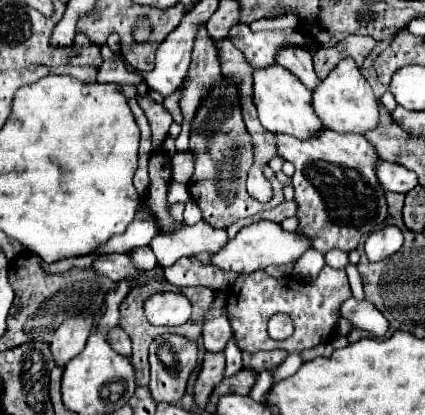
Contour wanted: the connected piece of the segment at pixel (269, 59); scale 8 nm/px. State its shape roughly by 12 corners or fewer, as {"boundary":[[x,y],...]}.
{"boundary":[[231,26],[229,40],[257,66],[275,64],[281,44],[307,46],[301,30],[253,32]]}

